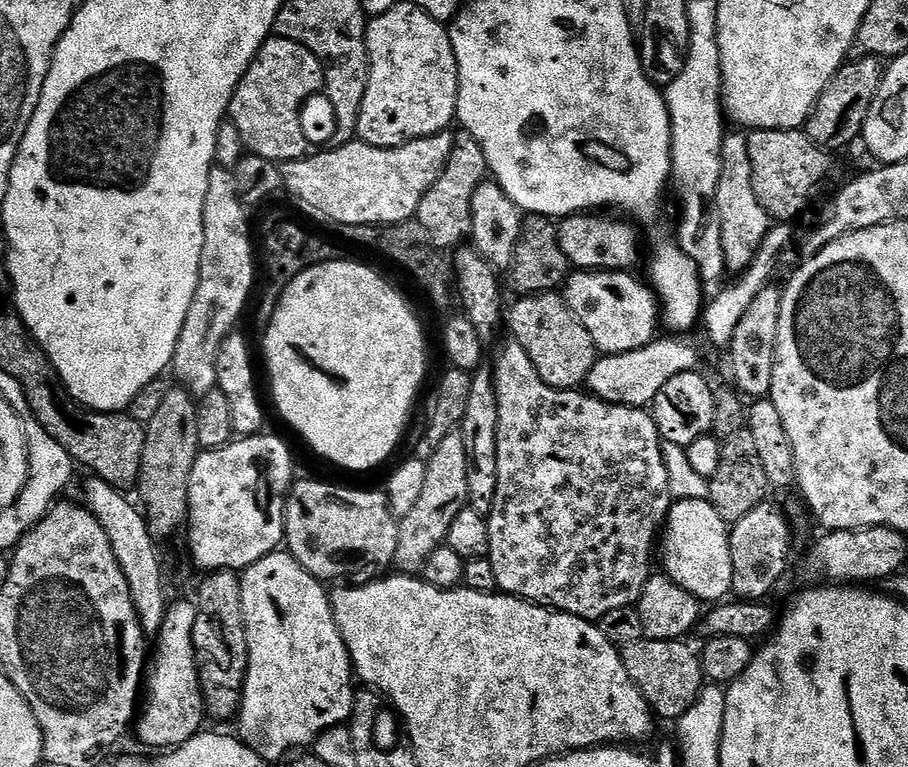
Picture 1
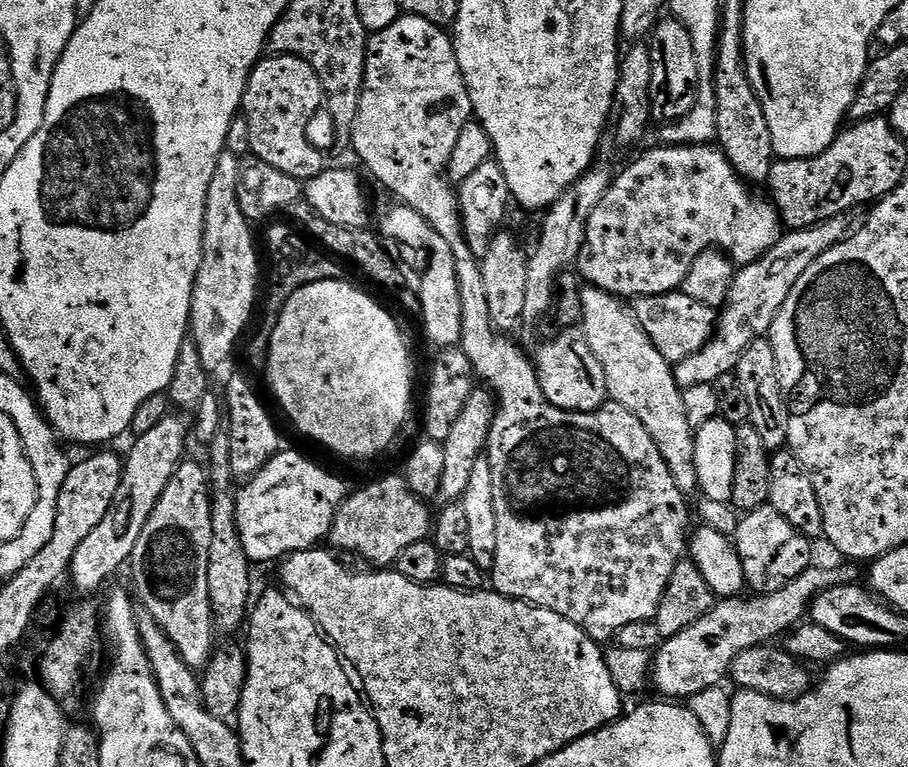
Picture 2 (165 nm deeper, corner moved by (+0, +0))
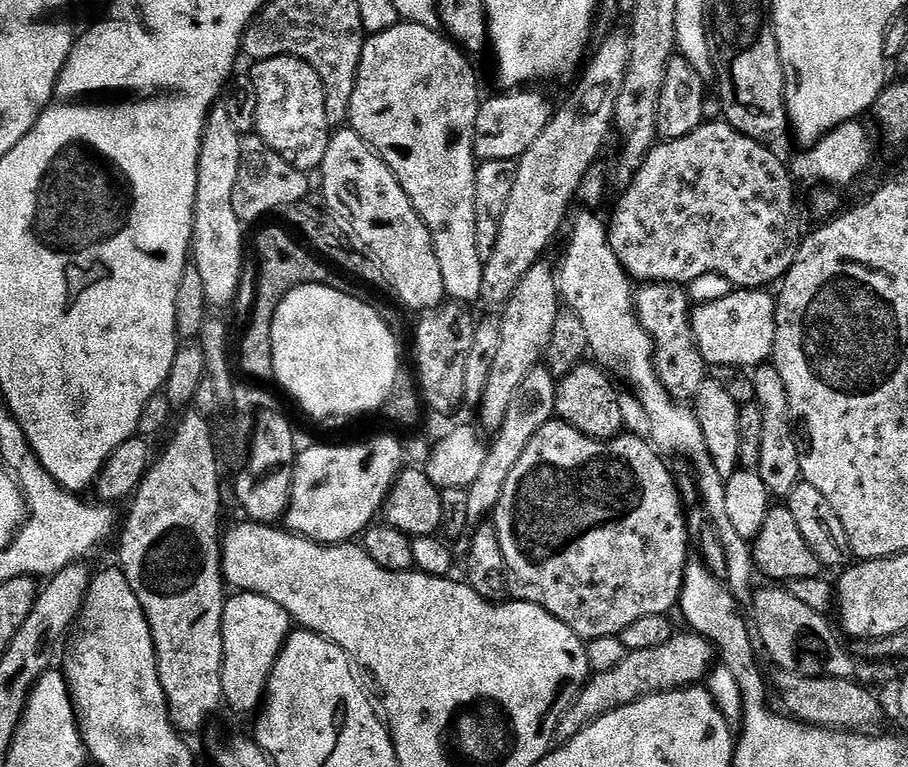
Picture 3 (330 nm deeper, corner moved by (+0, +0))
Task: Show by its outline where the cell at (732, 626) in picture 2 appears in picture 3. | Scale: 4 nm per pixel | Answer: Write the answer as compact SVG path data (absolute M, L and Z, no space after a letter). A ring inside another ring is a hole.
M691 630L673 634L670 642L662 646L654 646L654 650L638 650L628 652L614 670L606 670L589 675L584 681L576 701L565 710L556 724L554 736L557 741L573 740L588 724L598 718L618 710L622 706L630 706L647 696L659 692L672 692L675 688L691 688L699 685L707 677L713 667L712 648L707 644L703 635Z

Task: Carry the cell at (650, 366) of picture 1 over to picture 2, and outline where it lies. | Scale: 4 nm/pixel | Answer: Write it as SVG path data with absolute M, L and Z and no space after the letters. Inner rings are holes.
M847 215L831 216L829 220L818 222L809 228L788 230L781 235L764 256L752 264L745 264L733 275L732 285L724 297L722 307L718 312L718 323L713 331L712 339L701 349L686 357L675 365L676 385L681 390L690 386L702 384L715 385L722 374L736 371L738 358L742 358L742 350L750 346L750 342L767 337L774 326L774 318L778 318L778 310L782 310L782 302L790 298L790 290L794 290L794 282L806 274L806 270L826 250L839 244L849 235Z

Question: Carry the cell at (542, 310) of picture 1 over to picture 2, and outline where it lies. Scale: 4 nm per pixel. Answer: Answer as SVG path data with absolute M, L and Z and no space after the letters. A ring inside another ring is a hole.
M568 326L560 331L564 332L534 352L536 377L542 386L542 394L546 394L551 404L567 412L596 412L609 399L602 362L598 362L594 350L590 350L590 342L586 342L579 327Z

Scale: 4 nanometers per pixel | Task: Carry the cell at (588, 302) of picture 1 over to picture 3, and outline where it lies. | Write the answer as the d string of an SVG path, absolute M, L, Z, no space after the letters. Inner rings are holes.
M733 290L726 298L691 309L692 337L705 365L755 370L771 361L776 350L776 301L768 290Z

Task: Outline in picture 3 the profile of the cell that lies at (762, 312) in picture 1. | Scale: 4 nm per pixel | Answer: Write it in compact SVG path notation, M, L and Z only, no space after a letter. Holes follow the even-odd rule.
M765 362L751 373L754 396L758 410L762 414L762 454L758 469L758 480L765 484L765 490L773 497L786 498L798 483L801 483L800 453L797 433L790 402L786 394L786 386L782 382L782 374L778 374L775 363Z

